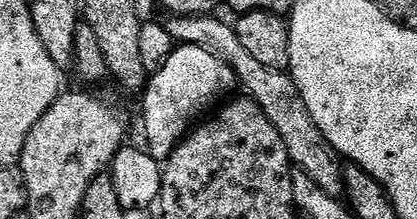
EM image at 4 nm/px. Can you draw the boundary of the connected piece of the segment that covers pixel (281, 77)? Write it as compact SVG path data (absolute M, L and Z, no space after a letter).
M177 16L168 21L167 27L171 38L178 45L190 44L199 46L220 56L221 60L227 62L233 68L233 73L237 75L240 87L245 87L244 95L253 100L267 114L271 126L279 130L279 138L283 138L283 146L287 146L287 154L290 161L300 171L307 174L329 196L338 198L344 197L345 182L343 179L343 157L334 150L331 142L323 138L319 126L311 118L299 90L295 86L293 77L288 71L276 72L267 66L263 66L256 58L251 58L251 54L243 47L243 42L239 42L239 34L232 23L224 24L221 20L216 20L217 16Z

